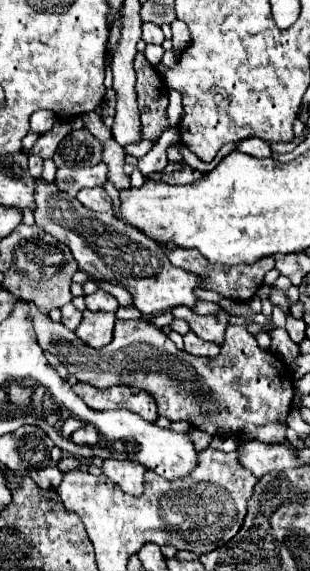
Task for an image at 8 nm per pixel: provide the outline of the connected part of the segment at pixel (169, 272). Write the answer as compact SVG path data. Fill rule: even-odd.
M36 179L34 199L36 225L52 237L56 237L60 243L68 245L82 271L96 279L104 279L114 285L126 287L134 295L134 307L138 307L142 315L152 317L170 311L178 305L196 305L198 297L194 291L202 289L204 279L174 267L158 243L148 239L134 227L126 225L124 221L116 219L110 211L88 211L84 205L78 203L78 199L72 199L66 191L56 189L56 181L48 183L44 179Z

